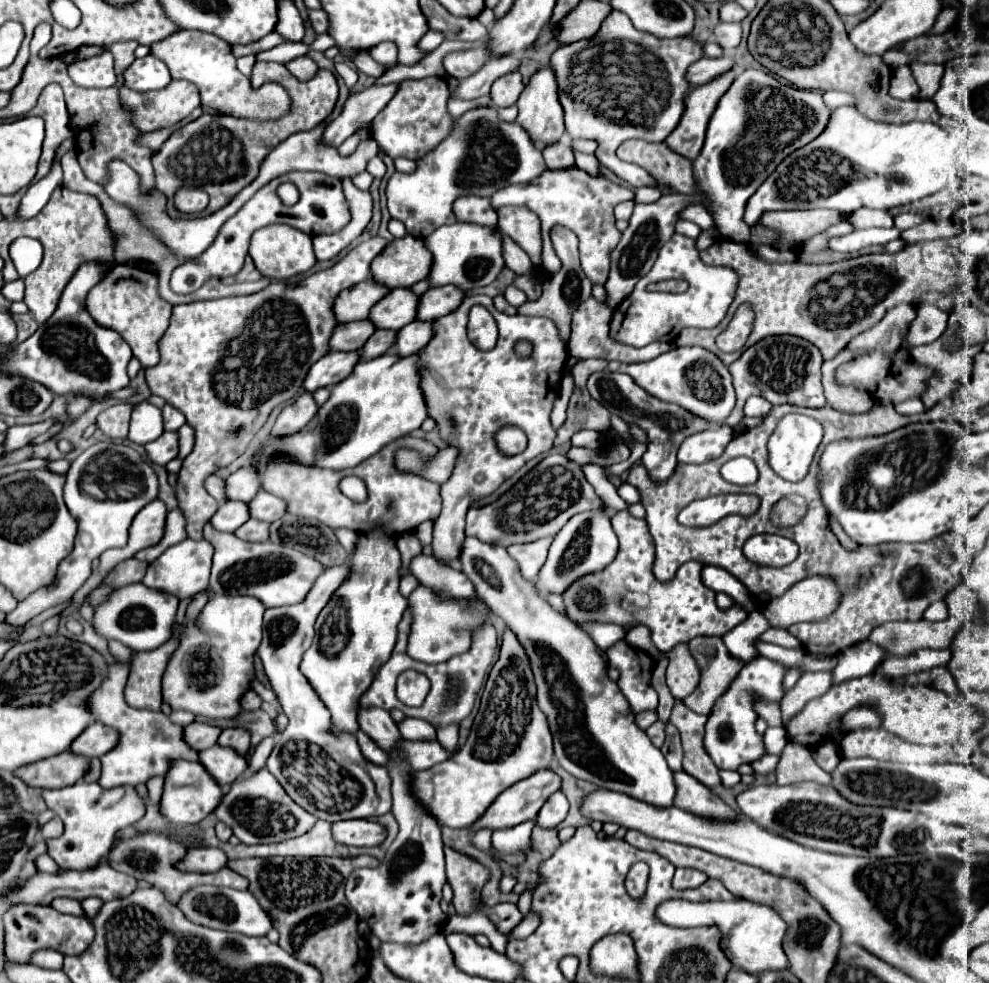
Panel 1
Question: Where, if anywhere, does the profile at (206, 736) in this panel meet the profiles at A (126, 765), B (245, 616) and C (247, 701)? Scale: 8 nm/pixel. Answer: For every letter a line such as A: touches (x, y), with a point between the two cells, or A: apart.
A: touches (187, 742)
B: touches (205, 720)
C: apart

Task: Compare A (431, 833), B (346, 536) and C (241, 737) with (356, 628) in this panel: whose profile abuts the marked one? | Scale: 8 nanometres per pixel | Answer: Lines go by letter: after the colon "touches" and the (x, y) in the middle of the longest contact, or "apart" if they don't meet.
A: touches (356, 718)
B: touches (356, 545)
C: apart

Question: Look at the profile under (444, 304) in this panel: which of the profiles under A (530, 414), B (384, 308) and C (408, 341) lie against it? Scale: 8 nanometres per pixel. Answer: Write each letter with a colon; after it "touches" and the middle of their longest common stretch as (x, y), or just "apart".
A: touches (451, 312)
B: touches (417, 306)
C: touches (424, 320)

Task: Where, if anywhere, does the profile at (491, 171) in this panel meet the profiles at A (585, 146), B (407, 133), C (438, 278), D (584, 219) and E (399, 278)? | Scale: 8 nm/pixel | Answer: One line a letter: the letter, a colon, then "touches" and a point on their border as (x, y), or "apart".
A: apart
B: touches (440, 143)
C: touches (439, 227)
D: touches (518, 183)
E: touches (415, 236)

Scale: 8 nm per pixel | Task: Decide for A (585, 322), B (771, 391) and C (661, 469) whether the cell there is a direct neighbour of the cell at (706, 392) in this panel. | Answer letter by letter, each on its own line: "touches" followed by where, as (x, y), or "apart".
A: touches (642, 361)
B: touches (734, 392)
C: touches (661, 398)

